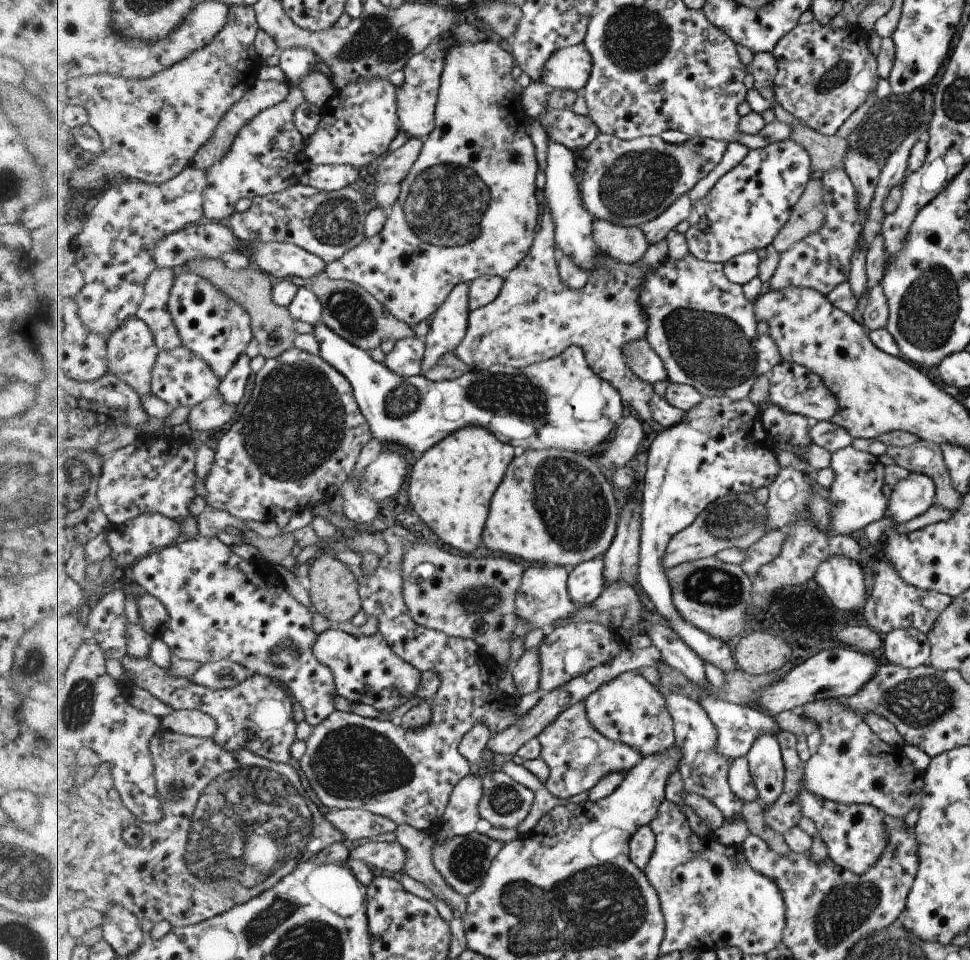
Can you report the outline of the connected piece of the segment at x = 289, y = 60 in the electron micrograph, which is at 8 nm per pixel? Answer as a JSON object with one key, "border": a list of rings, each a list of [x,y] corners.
{"border":[[[294,47],[282,51],[279,67],[287,76],[285,100],[263,110],[245,124],[239,130],[229,154],[206,171],[209,186],[204,194],[204,216],[207,219],[229,219],[241,198],[253,200],[259,196],[284,192],[302,183],[301,178],[309,170],[311,161],[306,154],[307,138],[295,126],[295,110],[307,102],[301,82],[318,62],[315,52],[305,48]]]}

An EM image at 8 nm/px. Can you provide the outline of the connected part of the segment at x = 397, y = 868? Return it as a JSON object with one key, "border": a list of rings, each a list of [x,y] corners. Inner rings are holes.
{"border":[[[373,839],[363,846],[350,851],[351,860],[361,860],[376,873],[397,874],[405,869],[407,850],[395,840],[394,842],[377,842]]]}

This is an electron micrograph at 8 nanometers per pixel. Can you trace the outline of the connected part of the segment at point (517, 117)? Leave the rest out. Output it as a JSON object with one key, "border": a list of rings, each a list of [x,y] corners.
{"border":[[[485,40],[477,44],[455,44],[447,52],[446,69],[442,75],[442,86],[438,98],[436,126],[423,144],[423,150],[419,154],[418,162],[415,162],[411,173],[402,183],[402,194],[399,201],[388,212],[388,220],[385,228],[375,238],[366,238],[364,242],[354,250],[347,252],[343,258],[331,262],[327,266],[325,273],[331,279],[342,279],[359,284],[365,288],[372,296],[375,296],[397,320],[407,322],[409,326],[415,326],[421,321],[431,321],[443,304],[450,298],[451,292],[462,283],[473,283],[477,278],[483,276],[498,275],[505,278],[517,266],[522,265],[523,260],[529,256],[531,248],[537,235],[537,214],[541,214],[537,196],[535,196],[535,178],[539,174],[539,162],[537,162],[537,148],[527,132],[527,124],[521,110],[521,94],[513,92],[518,80],[513,78],[513,68],[515,68],[515,58],[503,50],[497,42]]]}

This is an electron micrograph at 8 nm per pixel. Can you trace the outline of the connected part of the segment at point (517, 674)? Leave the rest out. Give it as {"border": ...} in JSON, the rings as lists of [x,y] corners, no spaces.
{"border":[[[539,649],[526,650],[519,664],[511,668],[517,692],[527,696],[540,690],[541,660]]]}

